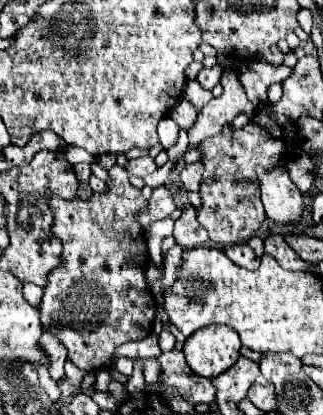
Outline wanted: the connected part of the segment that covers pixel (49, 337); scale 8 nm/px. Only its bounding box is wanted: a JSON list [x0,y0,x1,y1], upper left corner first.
[39,332,67,382]

